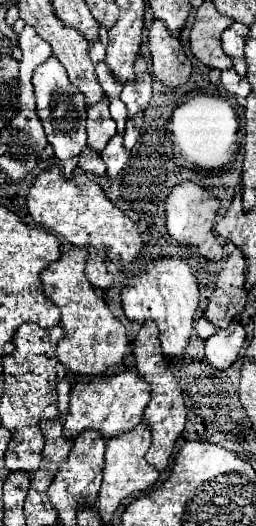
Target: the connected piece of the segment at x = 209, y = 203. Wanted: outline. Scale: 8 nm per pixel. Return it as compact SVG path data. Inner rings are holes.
M190 181L176 185L166 199L166 221L168 221L170 235L184 245L198 247L202 257L206 257L210 261L220 261L224 245L218 241L218 237L214 233L214 221L216 221L218 209L220 209L220 201L212 195L210 189L204 189Z

